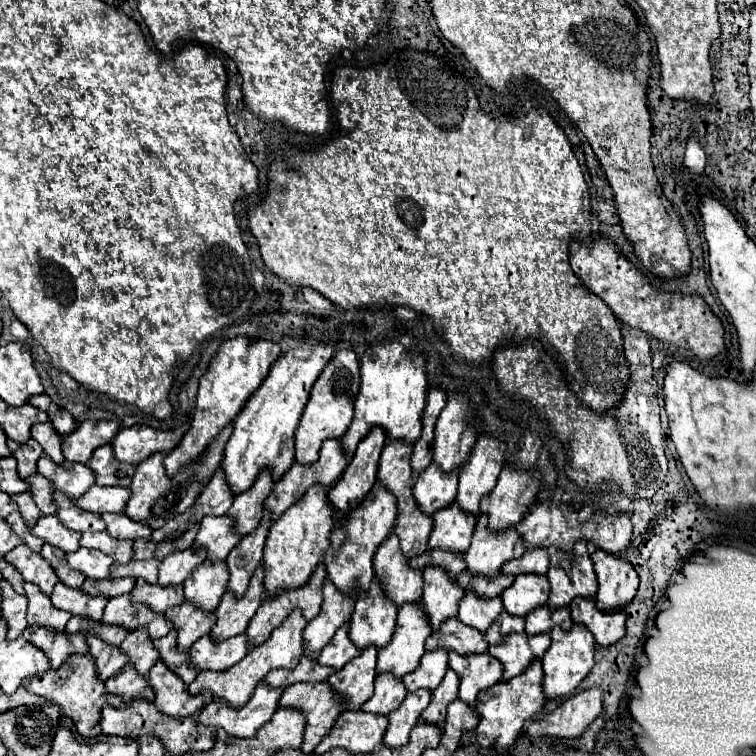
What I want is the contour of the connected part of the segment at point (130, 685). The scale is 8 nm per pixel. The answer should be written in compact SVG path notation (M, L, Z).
M126 664L116 676L108 678L104 686L108 694L120 696L124 704L132 704L134 700L148 700L148 702L154 700L154 692L148 686L146 678L140 676L132 664Z

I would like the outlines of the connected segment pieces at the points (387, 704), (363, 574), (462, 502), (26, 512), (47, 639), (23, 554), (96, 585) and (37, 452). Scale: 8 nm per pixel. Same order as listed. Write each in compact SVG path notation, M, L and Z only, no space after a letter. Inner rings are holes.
M392 674L376 676L374 696L362 704L362 710L372 712L372 714L380 714L380 716L388 716L390 712L394 712L402 704L406 694L408 692L406 692L400 678L394 678Z
M376 482L374 488L364 498L364 502L350 512L348 522L332 530L330 550L324 556L324 564L328 578L342 594L360 596L362 592L368 592L370 582L374 578L372 558L378 546L384 542L384 538L388 538L394 520L396 520L396 498L390 496L390 492L384 492L384 486Z
M490 436L478 438L468 464L460 470L456 504L466 514L480 514L480 502L498 480L504 460L504 446Z
M24 492L24 494L16 494L16 496L12 496L12 500L18 504L18 510L20 510L20 514L22 514L26 526L32 528L32 526L36 524L36 520L40 518L40 510L38 510L38 506L34 504L32 496L30 496L28 492Z
M28 626L22 634L30 644L36 644L48 660L50 660L50 670L60 668L70 656L74 654L86 654L88 646L84 640L84 634L74 634L74 636L64 636L58 632L52 632L50 628L36 628Z
M22 544L22 546L16 546L14 550L10 550L4 556L4 560L10 562L22 574L24 582L36 584L46 596L52 594L52 588L58 582L58 578L40 554L34 554L28 546Z
M122 578L122 580L86 580L82 584L82 592L88 596L106 596L106 598L114 598L114 596L124 596L130 594L134 588L136 580L134 578Z
M8 440L8 448L10 448L12 456L18 460L18 476L20 478L36 474L36 462L42 456L42 448L36 440L28 440L26 444Z

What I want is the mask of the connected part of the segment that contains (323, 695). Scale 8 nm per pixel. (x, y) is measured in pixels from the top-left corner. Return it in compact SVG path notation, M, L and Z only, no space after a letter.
M326 682L316 684L292 684L280 696L278 708L296 708L304 712L304 742L300 746L302 752L312 754L316 744L328 734L336 716L344 710L344 704L332 694Z

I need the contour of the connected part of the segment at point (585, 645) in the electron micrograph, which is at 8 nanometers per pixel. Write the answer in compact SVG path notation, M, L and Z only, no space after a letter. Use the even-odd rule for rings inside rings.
M574 626L572 630L564 632L560 628L554 628L550 632L552 636L552 644L546 650L544 658L542 658L542 666L544 666L544 682L542 682L542 690L546 694L546 698L560 698L560 696L570 696L578 684L590 674L592 666L594 666L594 636L588 628L582 626Z

